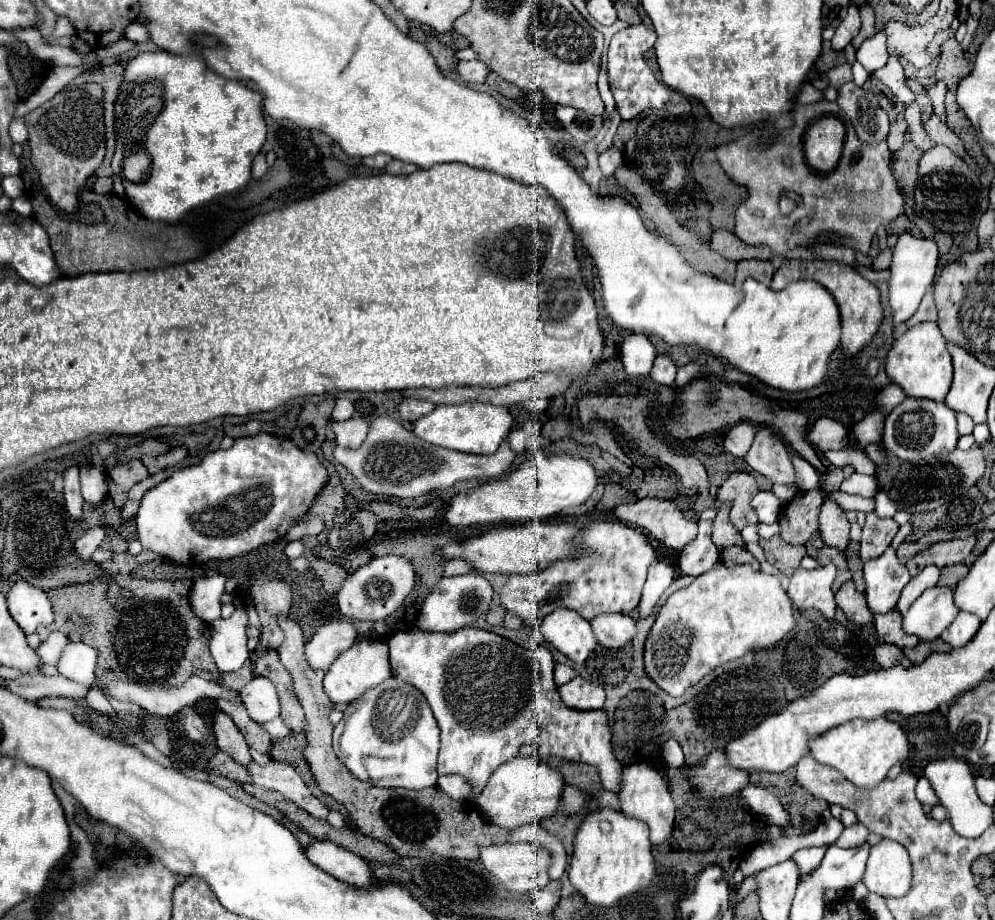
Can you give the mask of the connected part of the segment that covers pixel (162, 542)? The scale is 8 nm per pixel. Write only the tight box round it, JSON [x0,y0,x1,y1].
[135,433,327,565]

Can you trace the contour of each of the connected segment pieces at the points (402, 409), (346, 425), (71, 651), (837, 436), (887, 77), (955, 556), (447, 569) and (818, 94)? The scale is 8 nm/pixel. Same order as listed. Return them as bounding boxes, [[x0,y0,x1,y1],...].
[[399,399,435,421],[333,419,369,449],[57,641,97,683],[807,419,849,453],[873,55,915,105],[915,537,975,569],[443,561,473,577],[799,85,823,103]]

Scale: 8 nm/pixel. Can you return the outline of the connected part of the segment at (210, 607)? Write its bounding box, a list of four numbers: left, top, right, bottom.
[191,575,225,625]

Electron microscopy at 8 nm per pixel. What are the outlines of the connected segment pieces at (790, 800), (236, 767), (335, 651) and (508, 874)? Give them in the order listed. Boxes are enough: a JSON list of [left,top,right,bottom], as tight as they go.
[[751,767,829,827],[209,751,251,783],[305,619,357,671],[481,843,549,893]]

